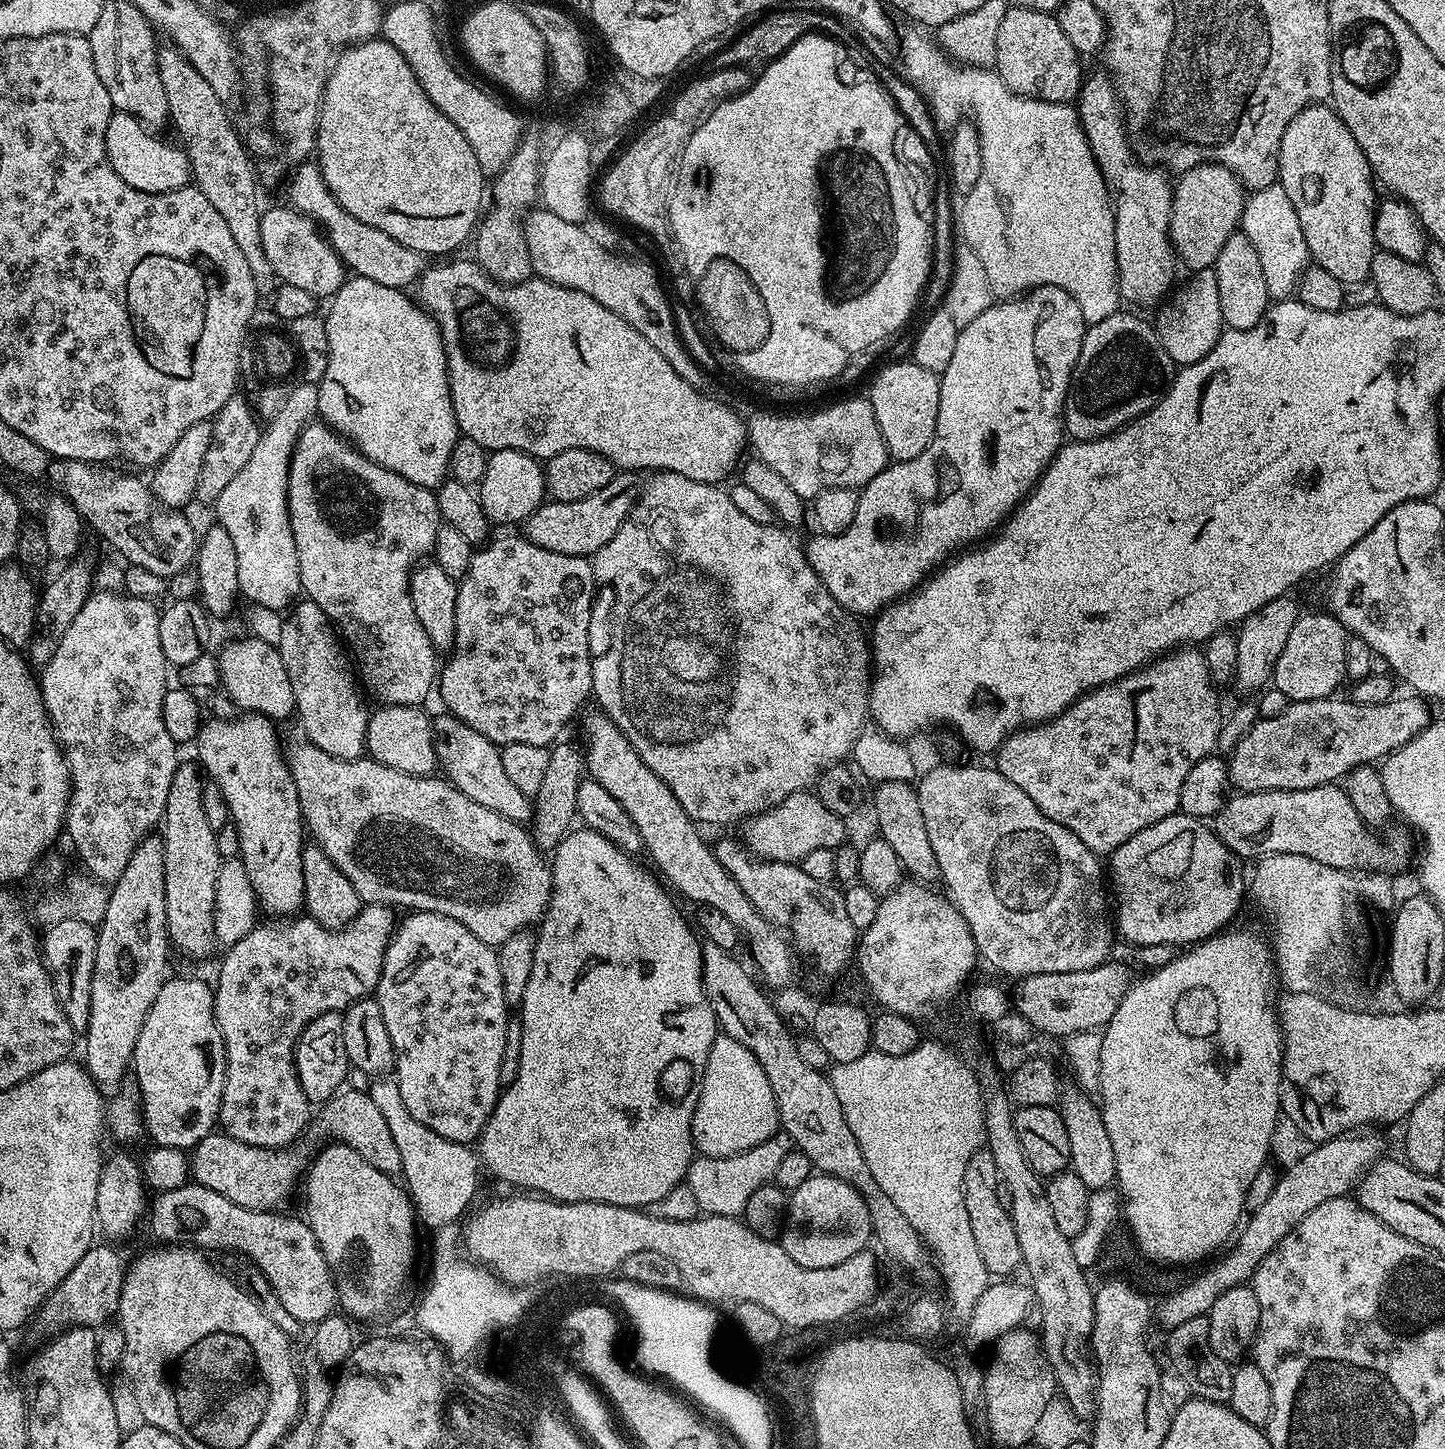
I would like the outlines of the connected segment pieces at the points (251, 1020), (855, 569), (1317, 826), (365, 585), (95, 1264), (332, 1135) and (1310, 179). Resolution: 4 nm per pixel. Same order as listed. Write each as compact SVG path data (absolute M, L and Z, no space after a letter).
M364 904L360 913L343 928L324 928L307 914L295 918L268 918L257 923L237 944L231 945L220 964L220 977L214 983L216 1025L224 1039L226 1078L220 1103L219 1127L238 1142L259 1148L288 1148L310 1124L310 1101L298 1082L296 1043L314 1018L327 1012L343 1013L354 1002L376 991L384 955L398 916L389 905Z
M1042 285L1031 289L1019 298L1008 298L1003 302L993 302L989 308L982 310L970 326L960 329L958 342L954 342L954 355L950 358L950 366L939 373L940 378L940 405L938 406L938 422L934 426L934 438L930 438L930 446L918 454L918 458L897 460L889 463L879 474L863 488L859 489L857 514L844 533L837 536L816 534L809 544L803 545L804 556L810 562L814 574L822 578L822 586L834 594L834 598L843 608L853 613L879 613L888 607L893 600L907 596L927 577L937 571L957 550L967 549L985 538L991 537L1000 525L1020 507L1024 497L1032 491L1036 481L1047 470L1050 461L1056 457L1066 440L1064 427L1064 399L1068 396L1068 384L1072 380L1072 372L1076 369L1076 359L1082 350L1082 338L1086 325L1082 318L1082 310L1078 310L1078 302L1066 294L1058 286Z
M1335 783L1314 786L1310 790L1266 788L1258 792L1240 792L1229 798L1222 806L1222 810L1214 817L1214 831L1216 837L1234 855L1241 858L1247 858L1247 856L1259 858L1274 854L1302 854L1306 858L1314 858L1314 862L1322 862L1322 866L1385 874L1404 872L1408 868L1408 863L1411 860L1413 863L1414 860L1414 840L1407 831L1404 831L1405 833L1392 832L1383 840L1380 834L1364 824L1362 818L1358 816L1358 810L1354 810L1354 802L1350 802L1343 787Z
M309 422L300 429L296 437L296 445L292 451L292 461L288 471L288 517L294 534L294 546L298 550L298 566L300 567L300 586L303 595L313 600L322 609L338 629L351 659L354 661L358 680L366 689L369 697L377 696L381 705L397 704L415 708L423 705L428 695L433 695L434 685L438 680L438 653L432 647L430 638L426 638L426 630L422 630L422 622L418 622L418 614L414 614L414 602L410 602L408 583L412 577L412 570L431 553L434 546L436 532L440 529L441 518L438 502L433 489L423 488L406 478L402 474L394 474L394 470L386 470L382 465L376 464L370 458L357 452L349 441L345 440L339 432L332 431L323 422Z
M93 1243L86 1254L82 1254L78 1266L74 1266L74 1270L66 1274L66 1278L52 1291L52 1295L40 1305L34 1325L36 1324L38 1331L45 1332L45 1337L51 1338L73 1326L97 1326L96 1324L111 1316L113 1319L119 1313L126 1259L116 1249L119 1247L103 1243Z
M341 1090L329 1100L319 1105L320 1113L315 1113L310 1124L310 1136L320 1142L335 1142L350 1146L350 1150L358 1150L370 1166L382 1170L387 1176L395 1177L400 1172L400 1155L398 1146L394 1146L394 1134L390 1134L390 1126L386 1126L386 1118L382 1114L379 1103L372 1100L364 1092L348 1092Z
M1324 102L1312 104L1309 108L1302 109L1292 119L1290 126L1286 126L1286 134L1282 134L1280 147L1278 182L1286 190L1290 202L1294 202L1294 210L1298 210L1298 222L1302 222L1302 238L1306 238L1308 254L1315 267L1324 268L1326 274L1334 274L1334 278L1338 278L1345 286L1360 284L1363 280L1365 283L1369 279L1370 262L1378 251L1377 185L1374 183L1372 167L1368 165L1366 154L1362 154L1358 142L1354 142L1354 134L1350 134L1335 107Z

